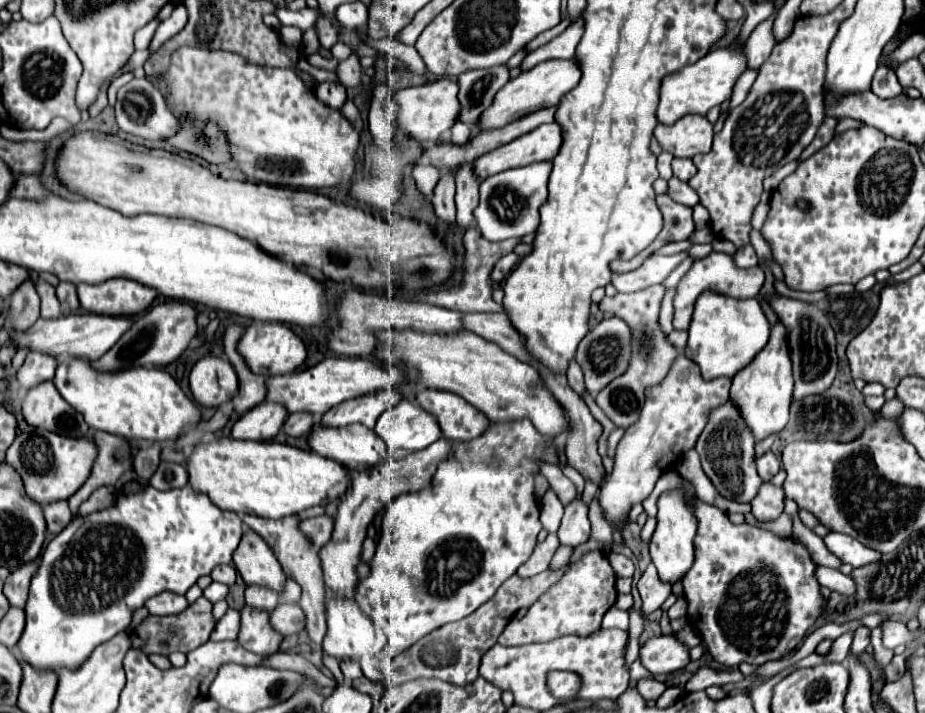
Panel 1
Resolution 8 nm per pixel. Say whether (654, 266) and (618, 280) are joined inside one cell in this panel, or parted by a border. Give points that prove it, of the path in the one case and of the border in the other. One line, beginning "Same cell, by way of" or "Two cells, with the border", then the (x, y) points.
Same cell, by way of (636, 276)

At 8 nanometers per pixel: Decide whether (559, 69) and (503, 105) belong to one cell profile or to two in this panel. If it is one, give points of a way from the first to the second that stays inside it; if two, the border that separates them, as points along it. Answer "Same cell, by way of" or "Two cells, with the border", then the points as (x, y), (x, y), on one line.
Same cell, by way of (524, 95)

